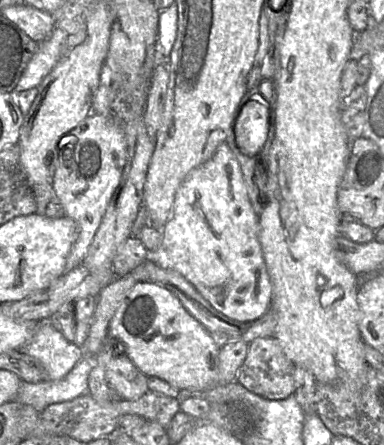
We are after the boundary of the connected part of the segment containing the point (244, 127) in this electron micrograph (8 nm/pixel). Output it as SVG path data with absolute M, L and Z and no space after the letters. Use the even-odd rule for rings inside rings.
M244 105L239 109L233 128L235 141L240 151L247 156L254 156L260 152L267 137L267 124L268 124L268 108L265 106L265 114L267 117L266 125L257 127L254 132L254 110L245 111Z

